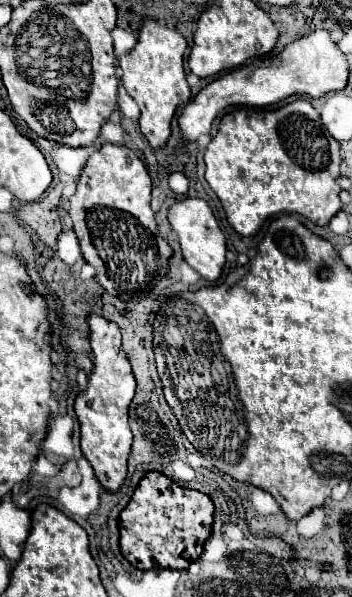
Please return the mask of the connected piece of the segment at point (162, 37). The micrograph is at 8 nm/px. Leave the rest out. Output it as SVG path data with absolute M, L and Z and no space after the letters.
M148 19L140 31L136 47L128 55L120 57L122 83L128 95L140 107L138 125L142 135L154 149L166 147L166 141L170 137L170 123L178 105L188 103L192 97L184 73L184 53L186 53L186 39L176 29L162 27L156 21Z

